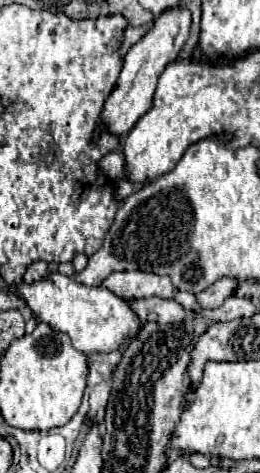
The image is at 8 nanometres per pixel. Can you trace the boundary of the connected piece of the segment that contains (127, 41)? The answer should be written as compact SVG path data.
M151 24L139 26L139 28L127 28L127 30L125 30L123 42L121 42L121 48L119 48L119 56L121 56L121 58L127 54L127 50L129 50L135 42L139 42L139 38L149 30L149 26L151 26Z

